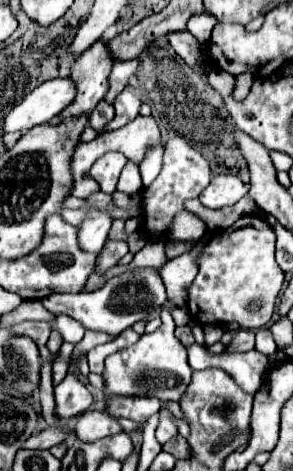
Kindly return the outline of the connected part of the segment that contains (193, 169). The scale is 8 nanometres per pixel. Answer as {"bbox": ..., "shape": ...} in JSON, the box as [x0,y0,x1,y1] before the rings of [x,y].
{"bbox":[141,135,211,237],"shape":[[[171,135],[165,145],[165,157],[163,157],[163,167],[161,167],[159,177],[141,191],[143,209],[145,209],[145,227],[143,229],[147,231],[151,227],[151,231],[147,231],[147,237],[159,237],[161,233],[165,233],[171,219],[175,217],[175,213],[179,213],[183,209],[183,203],[187,199],[199,197],[201,191],[209,185],[209,181],[211,181],[211,169],[209,169],[209,163],[205,161],[205,157],[201,153],[197,153],[179,135]]]}

